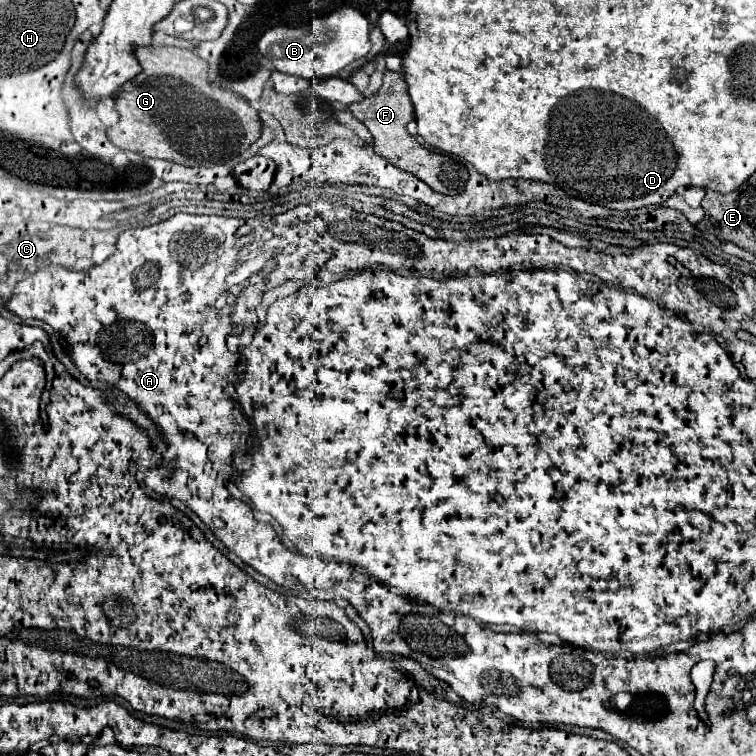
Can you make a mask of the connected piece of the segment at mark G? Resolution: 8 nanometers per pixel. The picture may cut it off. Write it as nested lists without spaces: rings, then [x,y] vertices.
[[[138,46],[136,60],[142,66],[142,72],[132,78],[116,94],[114,108],[120,114],[118,124],[106,130],[110,142],[122,150],[130,150],[150,158],[162,158],[184,166],[214,166],[228,162],[240,152],[248,150],[252,142],[256,142],[262,134],[262,120],[256,110],[252,110],[240,96],[220,86],[208,82],[208,64],[200,60],[190,50],[174,48],[174,46]]]

